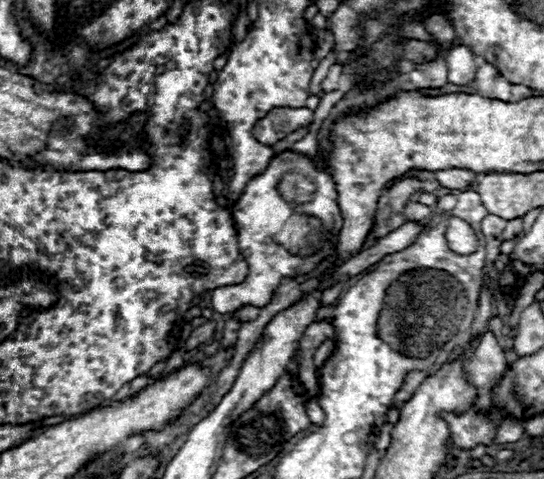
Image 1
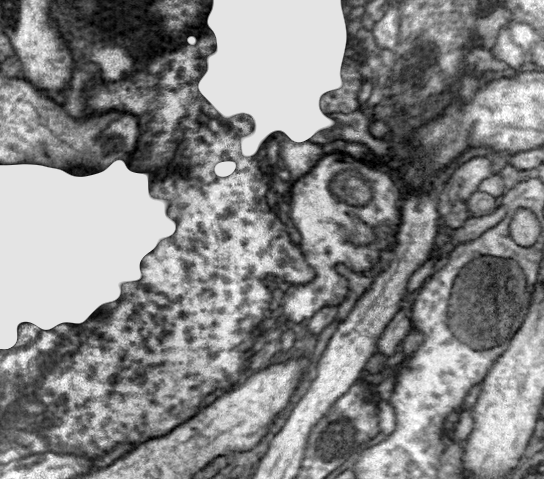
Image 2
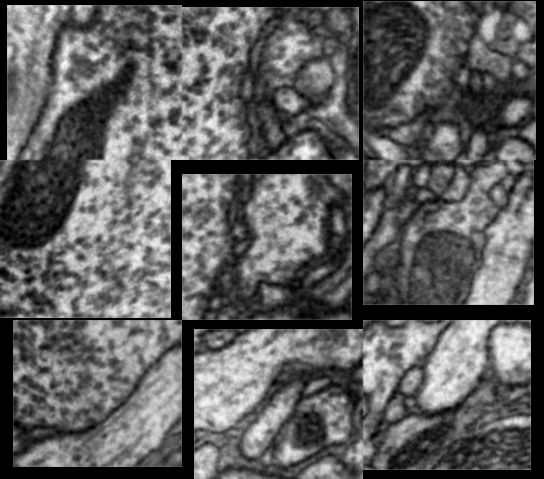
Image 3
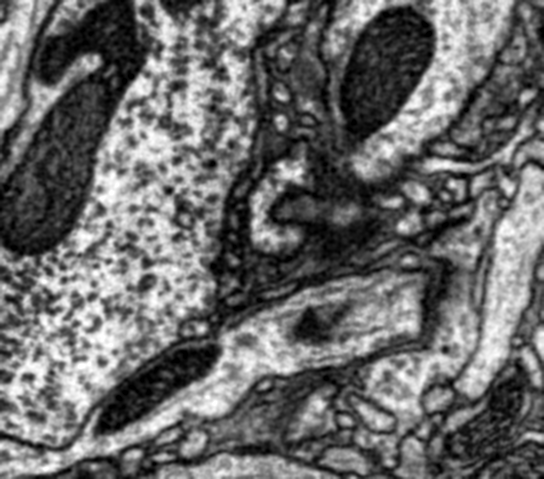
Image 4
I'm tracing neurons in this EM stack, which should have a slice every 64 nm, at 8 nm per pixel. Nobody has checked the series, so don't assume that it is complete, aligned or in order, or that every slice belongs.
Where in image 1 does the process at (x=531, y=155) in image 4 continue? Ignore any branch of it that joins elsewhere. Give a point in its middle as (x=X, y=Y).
(x=455, y=179)

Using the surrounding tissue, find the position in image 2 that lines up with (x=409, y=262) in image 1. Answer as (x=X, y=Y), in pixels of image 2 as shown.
(x=476, y=254)

